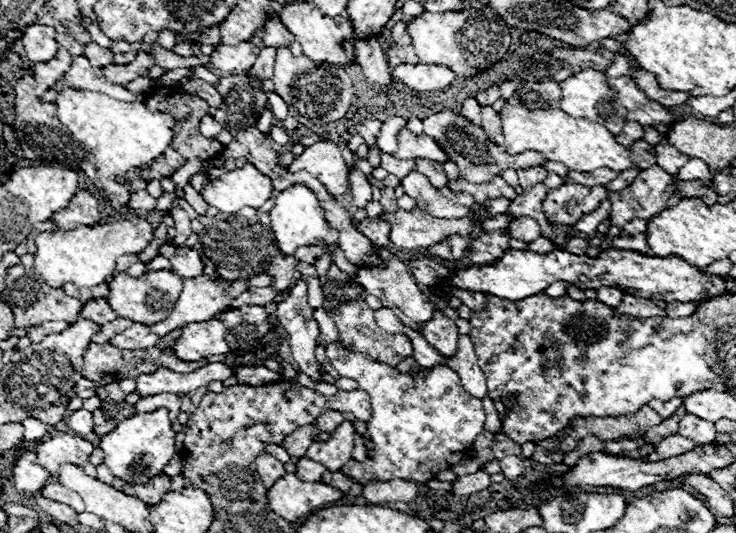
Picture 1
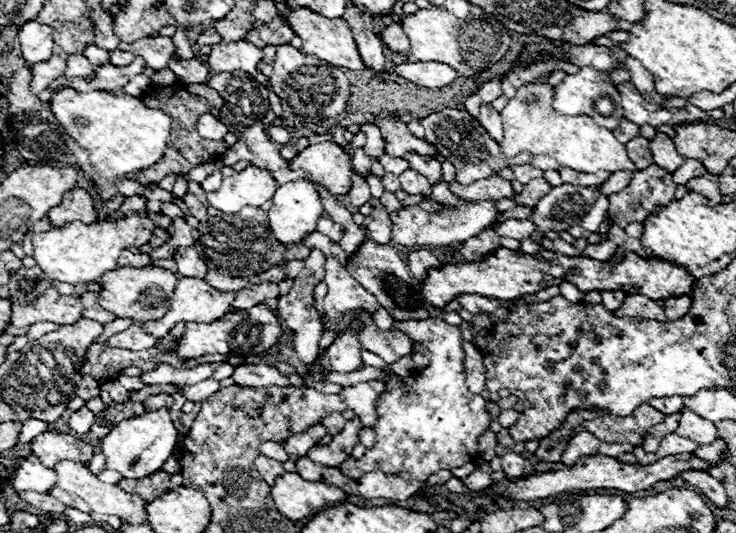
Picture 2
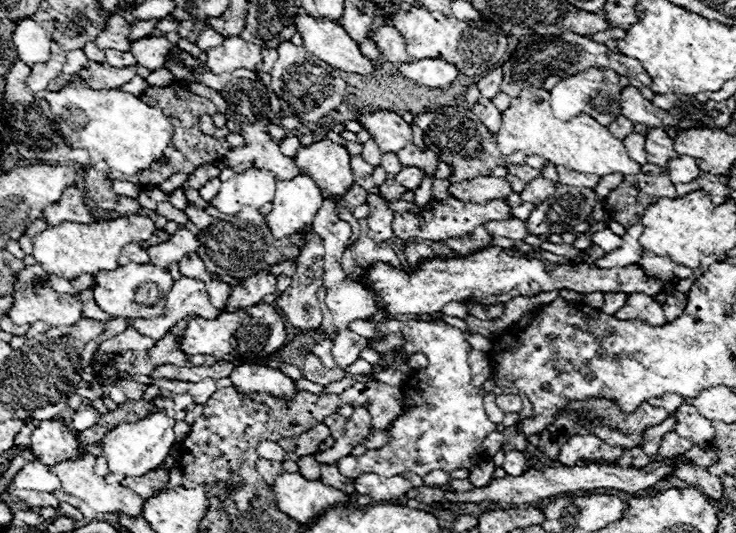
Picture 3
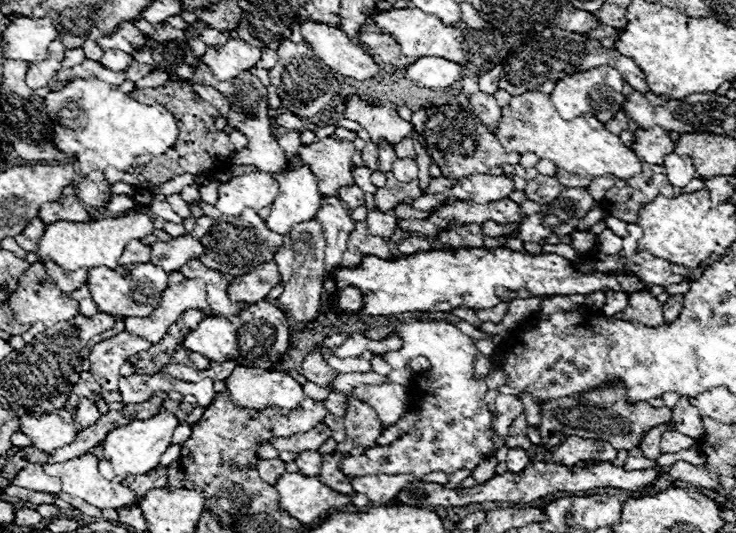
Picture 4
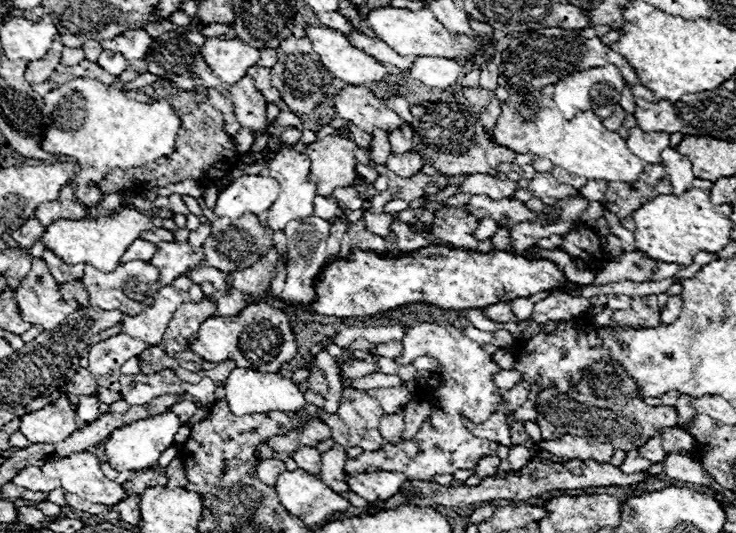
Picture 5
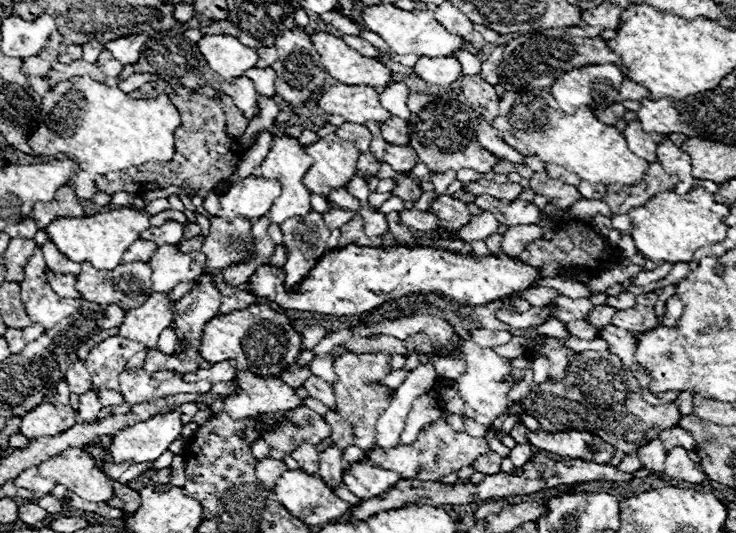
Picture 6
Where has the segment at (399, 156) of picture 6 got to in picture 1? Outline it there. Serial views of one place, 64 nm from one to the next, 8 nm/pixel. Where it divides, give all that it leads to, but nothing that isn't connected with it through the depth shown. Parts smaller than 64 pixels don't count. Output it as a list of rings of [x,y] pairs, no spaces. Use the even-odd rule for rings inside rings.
[[[410,172],[406,178],[400,180],[406,194],[410,198],[414,198],[416,206],[430,216],[436,218],[450,218],[450,220],[458,220],[470,214],[470,208],[462,206],[462,204],[454,204],[448,198],[444,198],[424,174],[418,172]]]

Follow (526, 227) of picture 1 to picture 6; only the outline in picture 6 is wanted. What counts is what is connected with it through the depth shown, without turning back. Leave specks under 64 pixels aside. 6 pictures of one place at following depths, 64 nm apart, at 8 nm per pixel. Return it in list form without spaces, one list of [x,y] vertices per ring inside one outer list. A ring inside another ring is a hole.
[[[482,212],[480,216],[474,216],[474,218],[472,218],[472,224],[470,224],[470,226],[464,226],[464,228],[458,232],[458,236],[460,236],[462,240],[472,242],[472,240],[486,240],[486,238],[488,238],[490,234],[494,234],[494,232],[498,232],[498,222],[494,220],[492,214]]]

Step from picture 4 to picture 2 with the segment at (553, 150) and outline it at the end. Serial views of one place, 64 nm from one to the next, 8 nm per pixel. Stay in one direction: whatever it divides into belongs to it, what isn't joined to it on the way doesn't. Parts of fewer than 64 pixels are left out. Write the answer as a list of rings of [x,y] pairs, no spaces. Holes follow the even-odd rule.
[[[528,84],[518,90],[518,94],[508,100],[506,108],[500,112],[504,122],[504,140],[500,148],[506,156],[516,156],[522,150],[532,154],[544,154],[554,158],[558,164],[568,166],[576,172],[594,174],[598,170],[616,172],[616,170],[636,170],[634,162],[626,154],[626,146],[614,138],[608,128],[598,126],[592,118],[572,118],[556,114],[552,108],[554,86],[550,84]]]

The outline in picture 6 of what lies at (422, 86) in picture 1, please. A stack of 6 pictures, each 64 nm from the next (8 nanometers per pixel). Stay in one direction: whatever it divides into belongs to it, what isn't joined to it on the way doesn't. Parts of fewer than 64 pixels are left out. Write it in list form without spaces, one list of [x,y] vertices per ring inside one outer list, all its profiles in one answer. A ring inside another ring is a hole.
[[[422,56],[414,64],[414,72],[418,78],[422,78],[428,84],[448,86],[460,78],[462,66],[454,56],[440,56],[440,58]]]

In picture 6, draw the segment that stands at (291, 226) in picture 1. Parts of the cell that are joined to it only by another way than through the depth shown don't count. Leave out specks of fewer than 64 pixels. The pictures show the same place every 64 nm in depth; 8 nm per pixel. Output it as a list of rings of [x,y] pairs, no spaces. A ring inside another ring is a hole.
[[[274,136],[274,142],[272,142],[272,148],[270,148],[270,154],[266,156],[266,160],[260,164],[262,168],[262,176],[264,178],[276,178],[280,184],[282,184],[282,194],[280,198],[276,198],[276,202],[272,204],[272,210],[268,212],[268,220],[270,224],[282,224],[286,222],[288,218],[294,218],[294,216],[304,216],[308,212],[312,212],[312,206],[310,206],[310,190],[304,186],[302,178],[304,174],[308,172],[308,168],[312,166],[312,156],[308,156],[300,142],[296,138],[290,138],[290,136]]]

